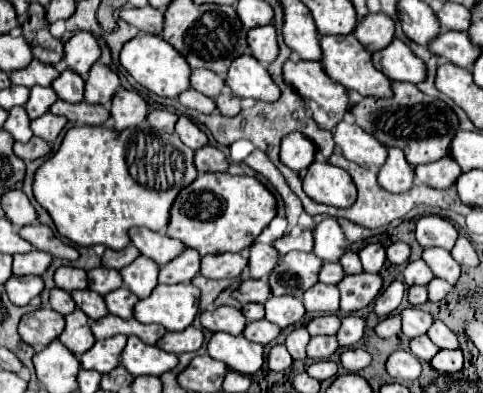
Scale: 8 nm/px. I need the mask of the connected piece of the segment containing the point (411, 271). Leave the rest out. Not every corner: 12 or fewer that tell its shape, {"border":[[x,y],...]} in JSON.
{"border":[[423,260],[405,266],[405,284],[427,286],[435,276]]}

